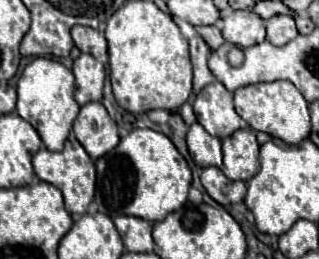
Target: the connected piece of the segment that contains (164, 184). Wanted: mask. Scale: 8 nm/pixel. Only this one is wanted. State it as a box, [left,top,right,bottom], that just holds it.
[94,128,192,222]

